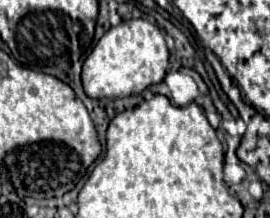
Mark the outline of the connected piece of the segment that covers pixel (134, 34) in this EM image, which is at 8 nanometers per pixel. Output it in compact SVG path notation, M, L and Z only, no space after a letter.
M131 19L131 21L121 21L117 27L111 27L93 47L89 57L83 61L81 80L87 97L99 99L99 97L129 97L129 95L139 95L145 91L149 85L161 83L165 73L167 73L167 63L169 63L169 49L165 43L165 37L161 35L159 27L147 19Z

